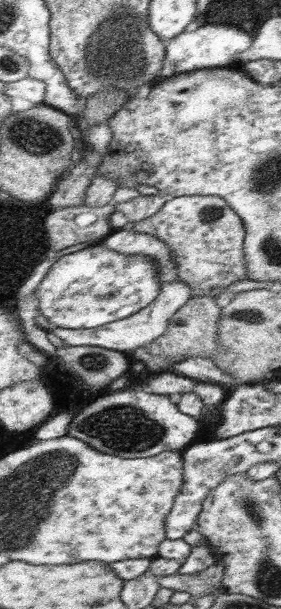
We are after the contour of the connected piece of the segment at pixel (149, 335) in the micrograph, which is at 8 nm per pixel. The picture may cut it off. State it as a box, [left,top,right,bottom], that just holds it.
[53,281,194,354]

